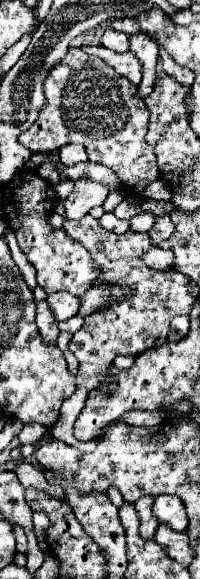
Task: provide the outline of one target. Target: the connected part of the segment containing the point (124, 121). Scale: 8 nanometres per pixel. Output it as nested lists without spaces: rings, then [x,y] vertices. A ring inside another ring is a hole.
[[[70,48],[66,58],[56,64],[44,82],[46,104],[38,120],[18,136],[18,142],[32,152],[58,150],[68,142],[80,142],[88,150],[88,160],[108,166],[120,182],[132,182],[130,192],[140,196],[146,186],[160,178],[154,152],[146,144],[146,126],[150,112],[144,100],[136,96],[136,86],[118,76],[106,62]]]

